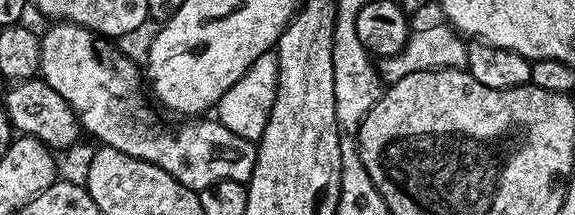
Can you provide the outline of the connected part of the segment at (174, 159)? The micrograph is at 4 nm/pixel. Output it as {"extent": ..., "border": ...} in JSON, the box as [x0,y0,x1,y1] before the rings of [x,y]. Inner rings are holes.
{"extent":[39,21,257,190],"border":[[[57,21],[48,24],[47,34],[42,34],[39,46],[41,47],[41,67],[39,68],[41,79],[49,87],[53,87],[53,91],[57,91],[57,95],[61,95],[61,99],[65,99],[65,103],[69,103],[69,107],[78,115],[79,124],[84,130],[87,129],[92,133],[93,136],[99,140],[108,149],[116,149],[121,151],[125,155],[130,157],[136,157],[138,161],[148,161],[153,163],[157,167],[161,167],[165,171],[169,171],[169,175],[173,175],[173,179],[177,179],[185,187],[189,187],[193,190],[201,190],[205,187],[209,187],[213,183],[218,181],[241,181],[244,183],[250,182],[251,176],[253,175],[253,167],[255,166],[255,151],[257,148],[256,142],[246,141],[241,139],[241,135],[233,135],[233,131],[229,131],[229,127],[225,127],[217,119],[211,119],[211,121],[203,121],[207,119],[191,119],[180,129],[162,129],[159,125],[151,125],[151,109],[147,106],[147,101],[143,98],[143,93],[139,90],[139,81],[141,85],[141,69],[134,65],[125,54],[119,49],[114,49],[112,42],[106,37],[98,36],[91,32],[91,30],[75,25],[72,21]]]}

